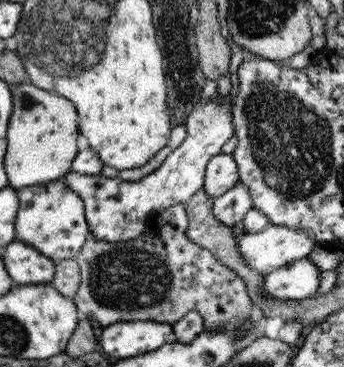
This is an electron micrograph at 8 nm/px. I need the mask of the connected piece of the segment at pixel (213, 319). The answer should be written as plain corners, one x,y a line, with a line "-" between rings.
177,203
167,207
159,215
151,216
145,225
141,237
135,237
125,242
107,242
95,239
89,233
81,254
75,255
75,261
80,268
80,285
71,298
81,316
97,319
103,328
133,320
157,322
159,324
175,324
191,310
199,311
203,315
205,330
228,328
234,330
240,324
249,321
254,302
247,292
247,282
231,268
221,264
209,252
186,235
189,226
189,213
184,203

